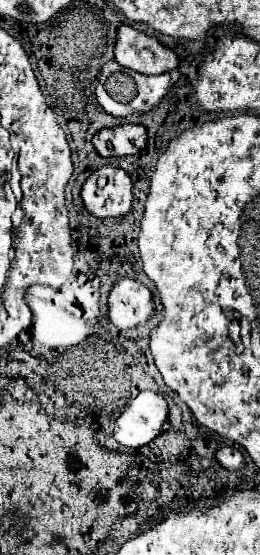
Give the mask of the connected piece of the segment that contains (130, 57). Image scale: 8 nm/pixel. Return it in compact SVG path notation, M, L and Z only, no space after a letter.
M123 24L117 34L115 60L139 74L163 74L179 68L179 58L173 50L161 46L155 38Z

